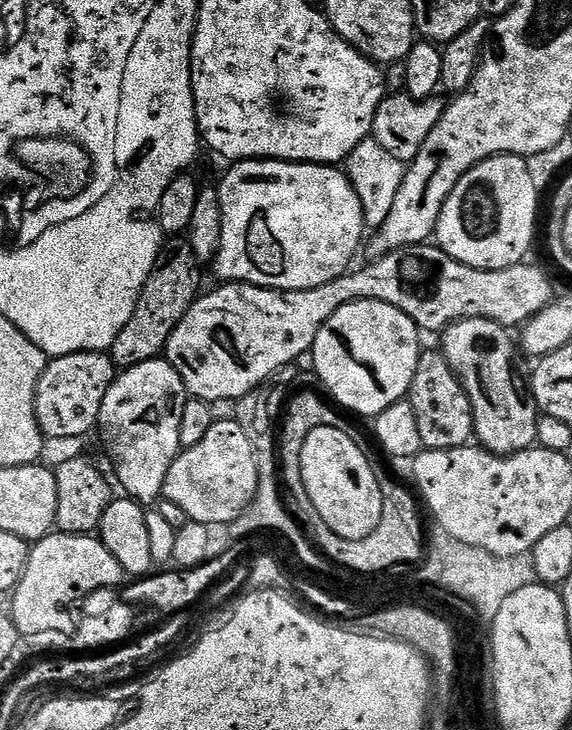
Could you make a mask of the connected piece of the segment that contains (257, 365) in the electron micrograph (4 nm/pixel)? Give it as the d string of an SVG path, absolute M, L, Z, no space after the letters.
M432 242L411 244L408 248L399 248L396 252L368 263L372 264L366 265L365 268L349 270L343 276L334 278L322 286L314 286L310 290L259 288L243 282L221 283L221 288L216 288L213 292L205 291L197 298L182 318L182 322L178 322L174 334L170 334L166 359L174 366L174 370L178 370L185 389L195 399L237 401L243 396L252 395L252 391L261 384L271 381L272 375L279 368L294 363L299 356L307 357L325 322L339 308L355 300L378 300L390 306L398 306L398 310L409 316L417 328L425 333L440 334L452 321L474 316L485 316L486 319L495 320L496 323L505 326L523 326L554 299L552 284L548 281L547 274L542 269L535 268L531 262L515 264L502 270L471 268L450 258Z

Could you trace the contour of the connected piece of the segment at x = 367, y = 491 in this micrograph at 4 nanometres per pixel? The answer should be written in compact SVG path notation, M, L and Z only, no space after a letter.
M319 428L306 438L306 446L302 446L302 482L306 486L306 494L310 494L310 502L314 502L316 515L338 534L347 540L366 538L374 534L378 522L382 522L382 490L381 477L376 476L368 456L352 441L353 437L337 428Z

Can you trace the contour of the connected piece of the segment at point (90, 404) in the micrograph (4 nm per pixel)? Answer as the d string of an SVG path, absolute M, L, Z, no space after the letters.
M75 352L49 359L44 373L36 383L36 417L45 437L52 440L72 440L95 429L100 422L106 390L116 381L118 369L111 355L103 352Z

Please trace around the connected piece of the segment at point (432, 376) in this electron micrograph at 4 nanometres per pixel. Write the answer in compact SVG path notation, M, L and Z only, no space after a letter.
M421 351L418 370L414 370L414 382L410 386L406 399L408 405L414 410L414 419L418 421L418 438L425 449L462 448L473 439L476 423L470 398L466 394L464 383L454 374L443 351Z

